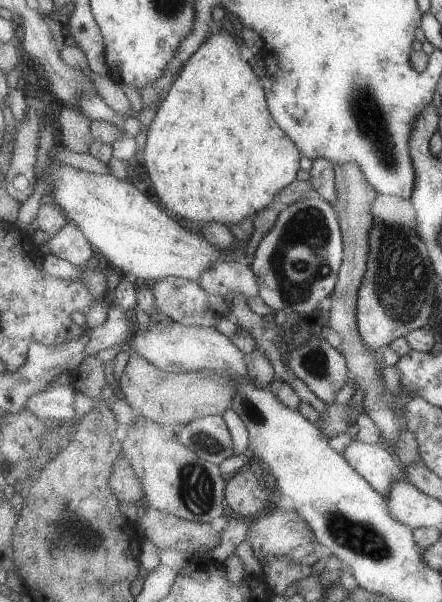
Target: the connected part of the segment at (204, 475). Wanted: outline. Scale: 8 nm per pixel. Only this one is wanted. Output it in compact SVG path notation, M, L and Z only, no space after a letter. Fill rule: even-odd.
M137 414L137 423L128 427L123 444L143 482L145 502L149 507L198 524L211 523L215 518L232 514L226 498L229 478L221 474L218 465L202 460L184 446L178 440L177 431L165 432L161 424Z

